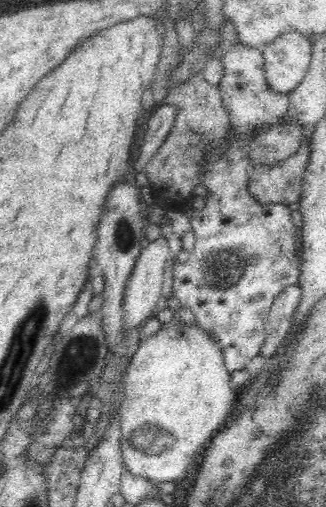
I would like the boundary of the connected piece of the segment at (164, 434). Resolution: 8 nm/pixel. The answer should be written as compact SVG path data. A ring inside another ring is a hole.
M175 316L154 336L143 337L123 380L120 447L124 468L154 484L180 481L198 448L222 429L235 408L238 397L230 388L230 377L223 360L222 345L196 323L185 324Z

